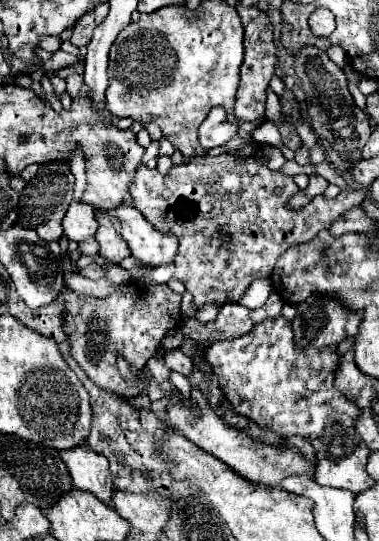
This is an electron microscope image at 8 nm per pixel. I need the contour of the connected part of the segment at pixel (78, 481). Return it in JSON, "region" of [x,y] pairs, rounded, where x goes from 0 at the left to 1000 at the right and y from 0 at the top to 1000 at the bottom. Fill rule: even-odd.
{"region":[[[224,823],[198,826],[187,834],[161,834],[161,845],[203,904],[240,908],[256,922],[293,933],[303,896],[298,896],[298,878],[288,871],[282,845],[256,841]]]}

